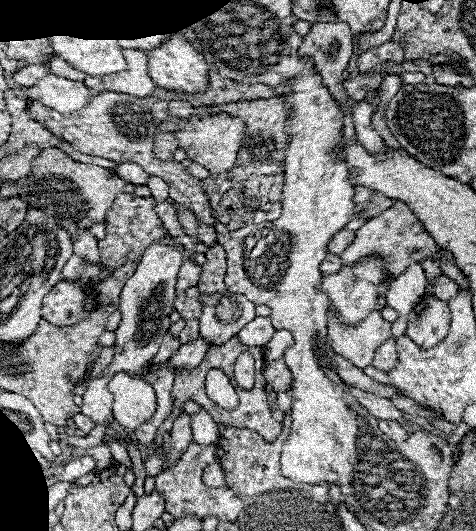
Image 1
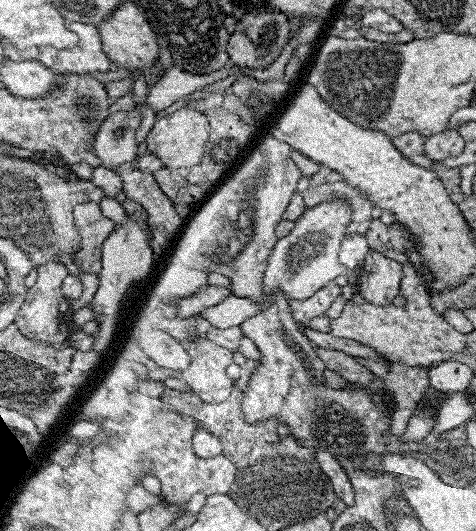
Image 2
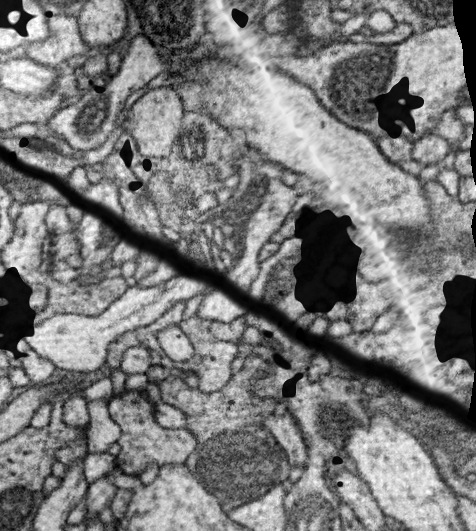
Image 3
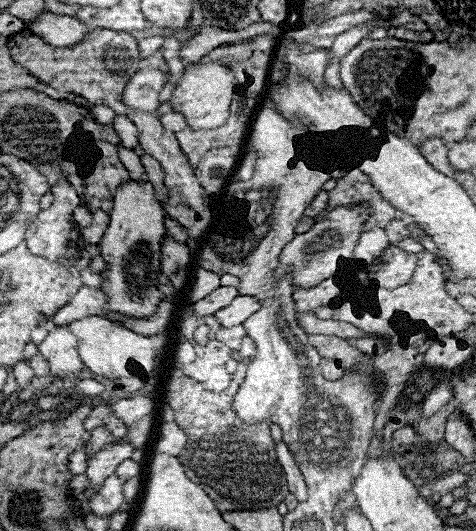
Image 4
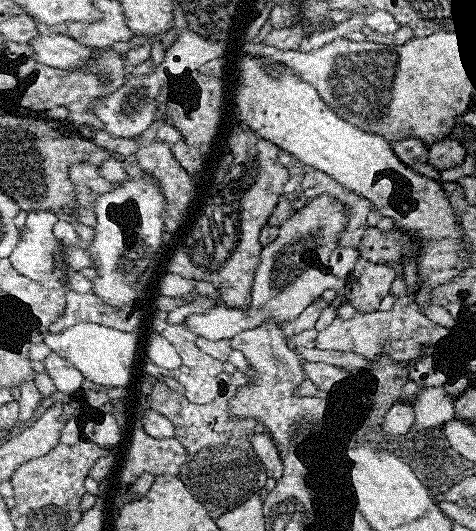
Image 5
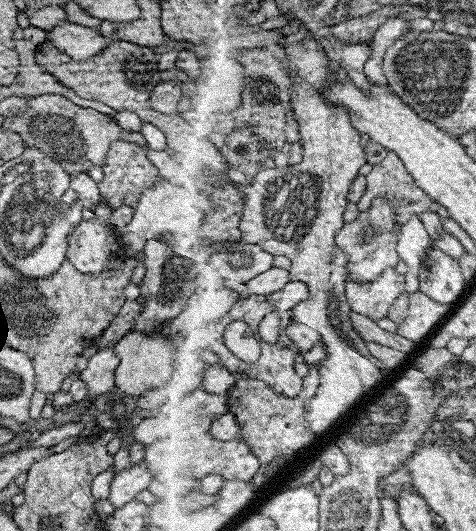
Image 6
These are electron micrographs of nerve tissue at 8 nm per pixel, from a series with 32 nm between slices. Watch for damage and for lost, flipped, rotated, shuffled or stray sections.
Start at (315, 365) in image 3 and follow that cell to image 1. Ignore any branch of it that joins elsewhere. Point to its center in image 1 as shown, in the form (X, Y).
(395, 431)

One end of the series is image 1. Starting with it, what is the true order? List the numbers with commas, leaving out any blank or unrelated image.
1, 6, 4, 2, 5, 3

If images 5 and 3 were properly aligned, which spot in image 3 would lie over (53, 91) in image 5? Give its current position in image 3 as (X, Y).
(16, 112)

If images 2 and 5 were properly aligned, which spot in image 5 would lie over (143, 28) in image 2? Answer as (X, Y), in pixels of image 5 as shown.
(163, 0)

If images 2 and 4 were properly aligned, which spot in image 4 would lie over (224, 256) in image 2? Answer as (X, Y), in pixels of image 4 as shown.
(237, 254)

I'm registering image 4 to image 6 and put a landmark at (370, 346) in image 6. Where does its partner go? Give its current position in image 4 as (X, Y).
(309, 339)

